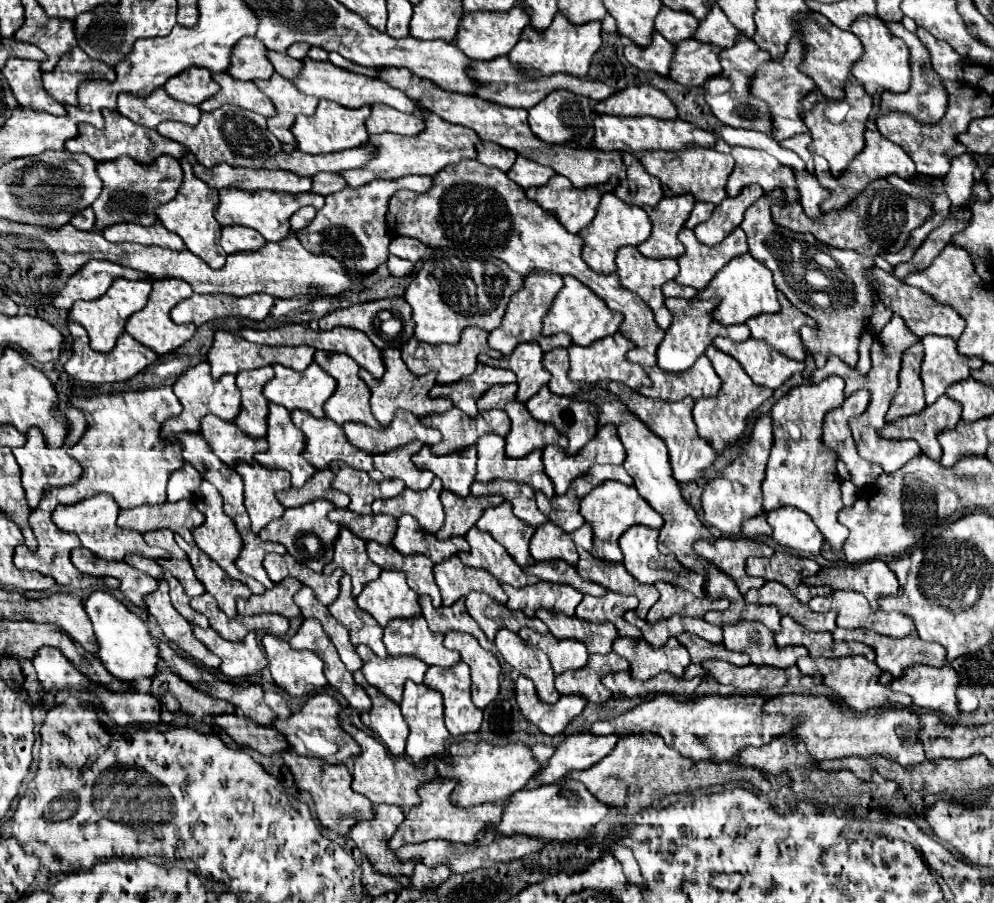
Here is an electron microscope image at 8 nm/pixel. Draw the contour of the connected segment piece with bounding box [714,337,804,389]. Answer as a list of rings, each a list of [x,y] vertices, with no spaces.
[[[716,337],[714,347],[722,349],[722,353],[728,353],[734,357],[746,375],[762,387],[778,389],[792,373],[804,371],[804,363],[792,361],[776,351],[772,351],[764,341],[748,339],[744,343],[730,341],[726,337]]]

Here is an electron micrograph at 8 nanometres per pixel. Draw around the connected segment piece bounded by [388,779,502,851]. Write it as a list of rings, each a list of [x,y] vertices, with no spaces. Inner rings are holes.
[[[430,781],[420,785],[418,795],[422,799],[420,805],[412,807],[406,811],[404,823],[400,823],[400,829],[392,835],[392,841],[388,841],[390,849],[400,849],[406,843],[424,843],[430,839],[446,839],[450,843],[472,843],[476,835],[484,829],[488,823],[498,823],[502,817],[502,805],[492,803],[492,805],[474,805],[472,809],[462,809],[450,803],[450,791],[454,789],[456,781]]]

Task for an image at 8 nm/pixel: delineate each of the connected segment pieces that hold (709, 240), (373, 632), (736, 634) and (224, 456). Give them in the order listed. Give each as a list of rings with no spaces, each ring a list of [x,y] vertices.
[[[748,185],[740,191],[738,197],[726,197],[712,213],[712,217],[706,223],[700,223],[694,233],[700,243],[704,245],[716,245],[720,243],[728,233],[732,233],[744,219],[744,211],[764,195],[760,185]]]
[[[344,575],[340,579],[340,593],[336,597],[336,601],[328,607],[332,617],[336,621],[340,621],[348,631],[350,631],[350,641],[352,645],[368,645],[378,657],[388,657],[384,643],[382,643],[382,627],[376,625],[376,621],[372,621],[372,617],[368,617],[368,613],[364,613],[354,597],[352,597],[352,585],[350,585],[350,577]]]
[[[740,621],[736,625],[724,625],[724,645],[732,651],[748,653],[750,661],[756,665],[790,667],[798,657],[808,655],[800,647],[778,649],[774,643],[774,633],[760,623]]]
[[[206,415],[200,421],[200,433],[212,447],[212,451],[230,467],[238,461],[252,463],[256,453],[256,441],[244,435],[234,423],[222,421],[216,415]]]

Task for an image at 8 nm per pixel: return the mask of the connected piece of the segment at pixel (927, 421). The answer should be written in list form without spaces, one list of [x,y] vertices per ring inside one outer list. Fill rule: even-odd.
[[[942,395],[922,413],[886,423],[886,427],[880,429],[880,435],[884,439],[914,439],[924,455],[934,461],[940,461],[942,449],[938,443],[938,433],[942,429],[956,427],[956,423],[960,421],[960,413],[960,405],[954,399]]]

